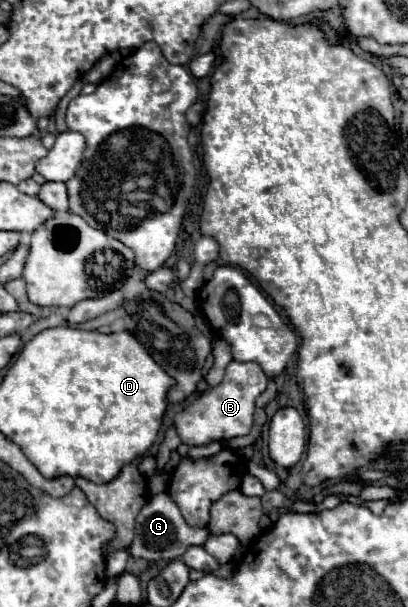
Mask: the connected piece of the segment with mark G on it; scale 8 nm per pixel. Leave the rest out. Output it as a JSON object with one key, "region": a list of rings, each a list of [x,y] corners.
{"region":[[[162,492],[162,494],[152,496],[144,504],[144,508],[140,510],[140,514],[136,518],[134,540],[132,540],[128,550],[132,556],[144,558],[148,562],[162,562],[162,560],[170,562],[170,560],[180,558],[186,552],[186,548],[196,546],[196,544],[202,546],[206,540],[208,540],[208,528],[198,528],[198,530],[190,528],[184,522],[184,518],[182,518],[178,506],[172,502],[172,498],[166,496],[166,492]]]}

